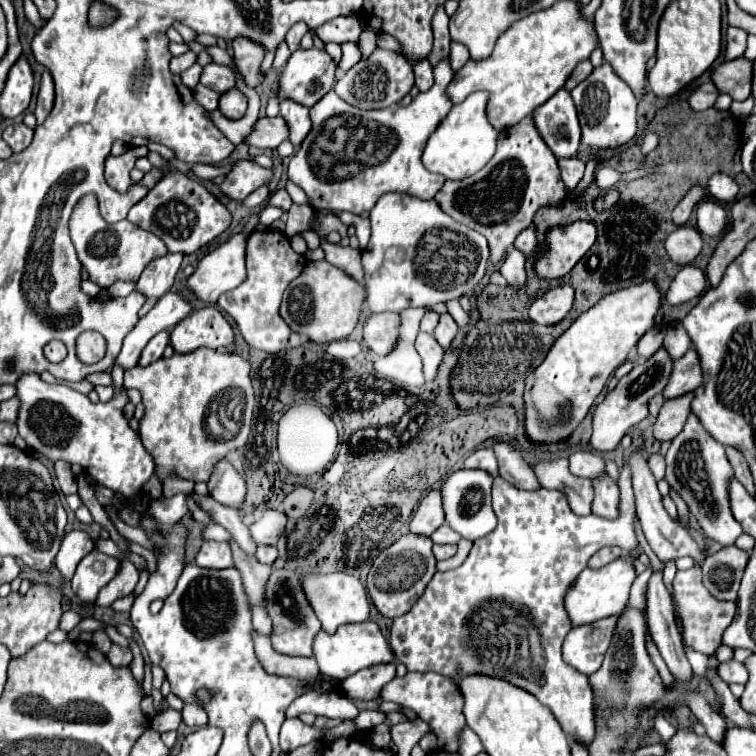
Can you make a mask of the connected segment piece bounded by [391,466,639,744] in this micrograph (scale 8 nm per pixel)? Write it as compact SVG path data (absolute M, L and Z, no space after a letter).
M627 466L621 468L618 486L619 518L608 520L595 514L573 514L567 496L561 490L519 490L497 476L493 480L493 510L499 520L497 528L473 542L469 556L459 568L443 574L437 572L417 604L407 614L393 620L391 648L397 660L403 662L409 672L437 672L449 678L455 678L457 674L499 676L537 696L541 704L551 708L565 734L589 744L595 738L593 690L589 686L589 678L567 666L561 658L561 644L573 628L563 606L563 596L599 548L621 546L625 552L639 548L635 532L635 496Z

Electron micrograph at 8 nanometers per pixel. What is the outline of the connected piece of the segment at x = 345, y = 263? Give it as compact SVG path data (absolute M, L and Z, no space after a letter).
M321 236L321 248L325 252L325 260L343 268L349 276L363 282L363 268L361 268L361 250L345 248L341 244L331 244L327 236Z

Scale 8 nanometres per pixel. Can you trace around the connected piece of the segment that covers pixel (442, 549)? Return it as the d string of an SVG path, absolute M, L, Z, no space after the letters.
M435 544L435 546L433 546L433 554L435 554L437 560L447 560L447 558L451 558L455 552L457 552L457 546L455 546L455 544L445 544L445 546Z

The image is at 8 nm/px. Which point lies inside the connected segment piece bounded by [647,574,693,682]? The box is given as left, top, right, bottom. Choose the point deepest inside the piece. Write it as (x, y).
(660, 618)

